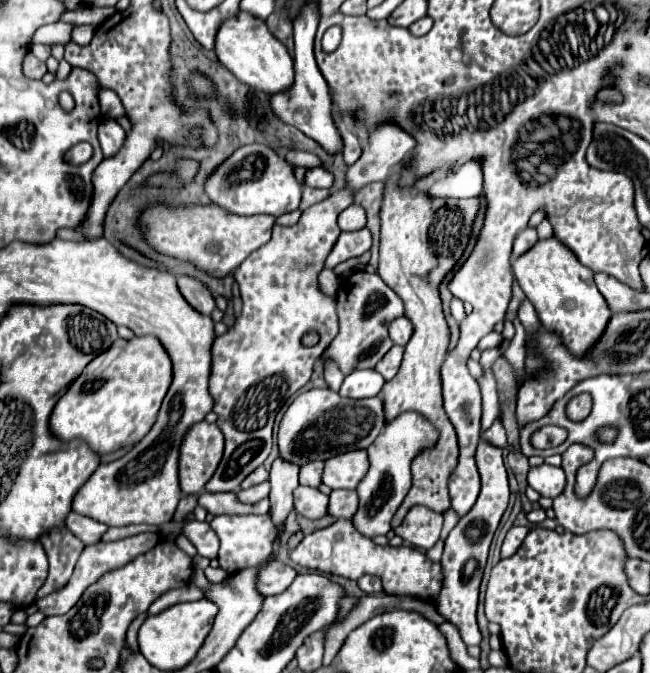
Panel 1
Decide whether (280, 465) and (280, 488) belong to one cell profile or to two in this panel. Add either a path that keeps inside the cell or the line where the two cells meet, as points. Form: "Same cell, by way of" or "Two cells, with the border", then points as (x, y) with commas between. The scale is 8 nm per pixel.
Same cell, by way of (278, 477)

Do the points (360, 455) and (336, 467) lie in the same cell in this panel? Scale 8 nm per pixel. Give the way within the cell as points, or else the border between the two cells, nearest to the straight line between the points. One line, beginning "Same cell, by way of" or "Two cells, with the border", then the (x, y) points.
Same cell, by way of (346, 460)

